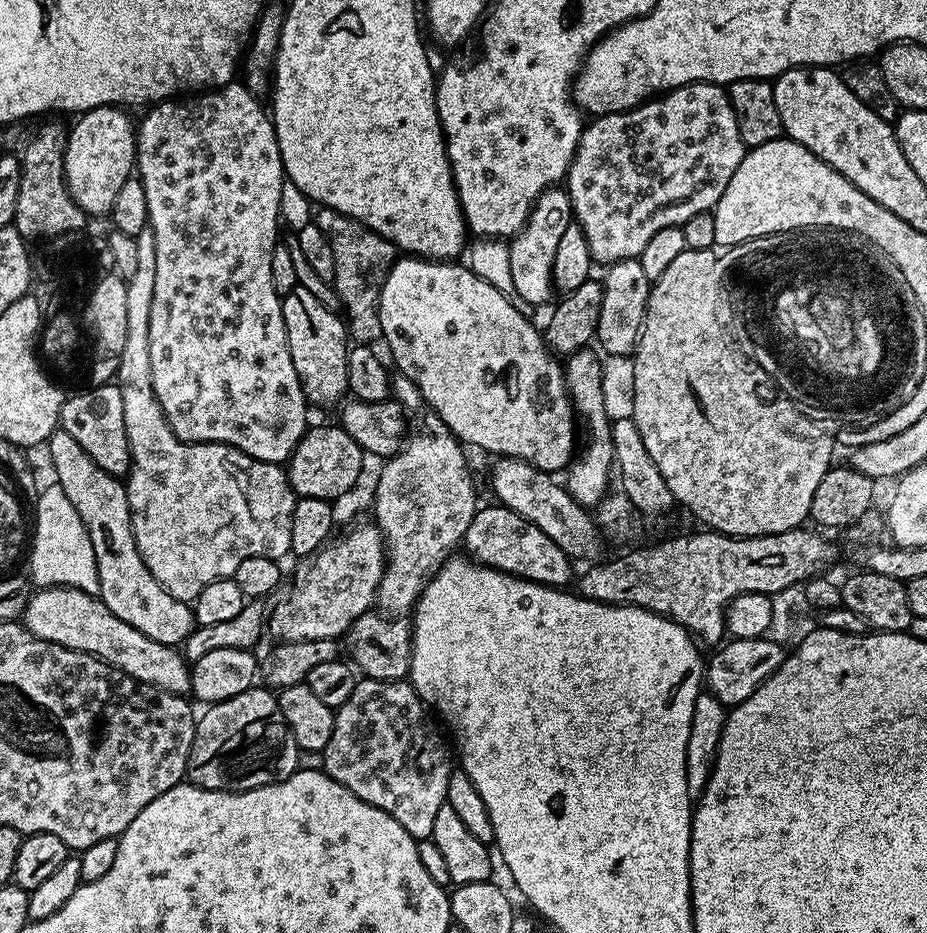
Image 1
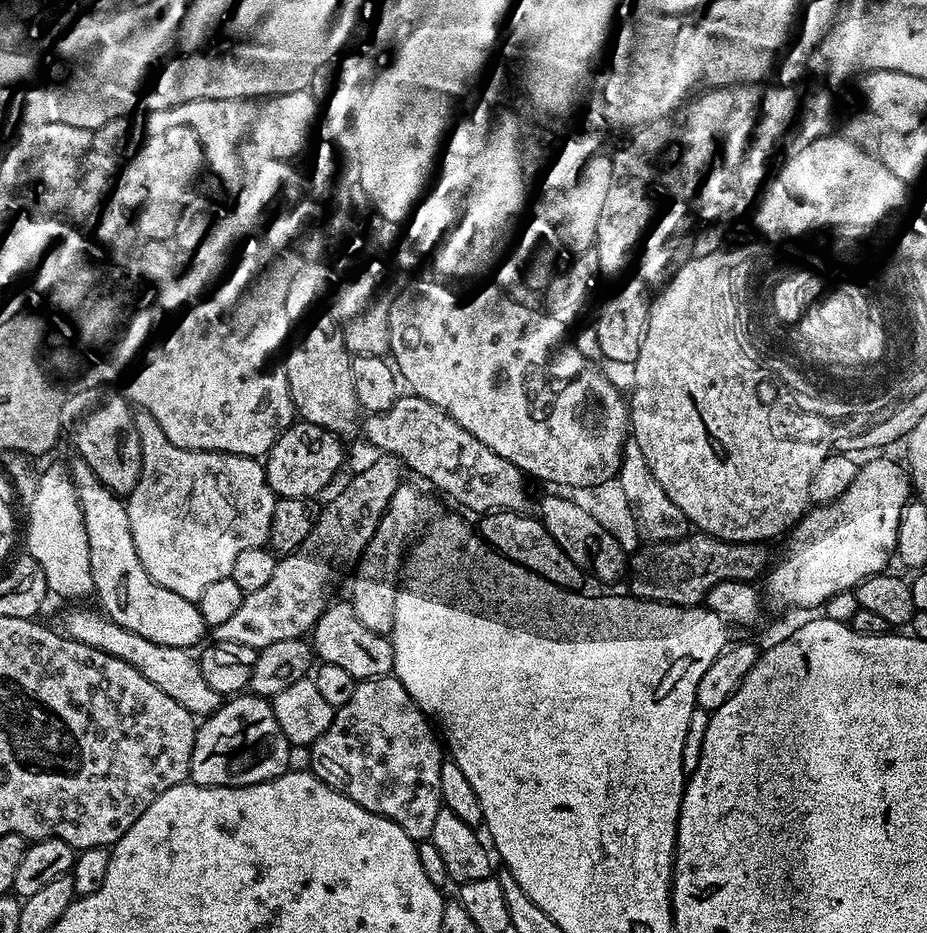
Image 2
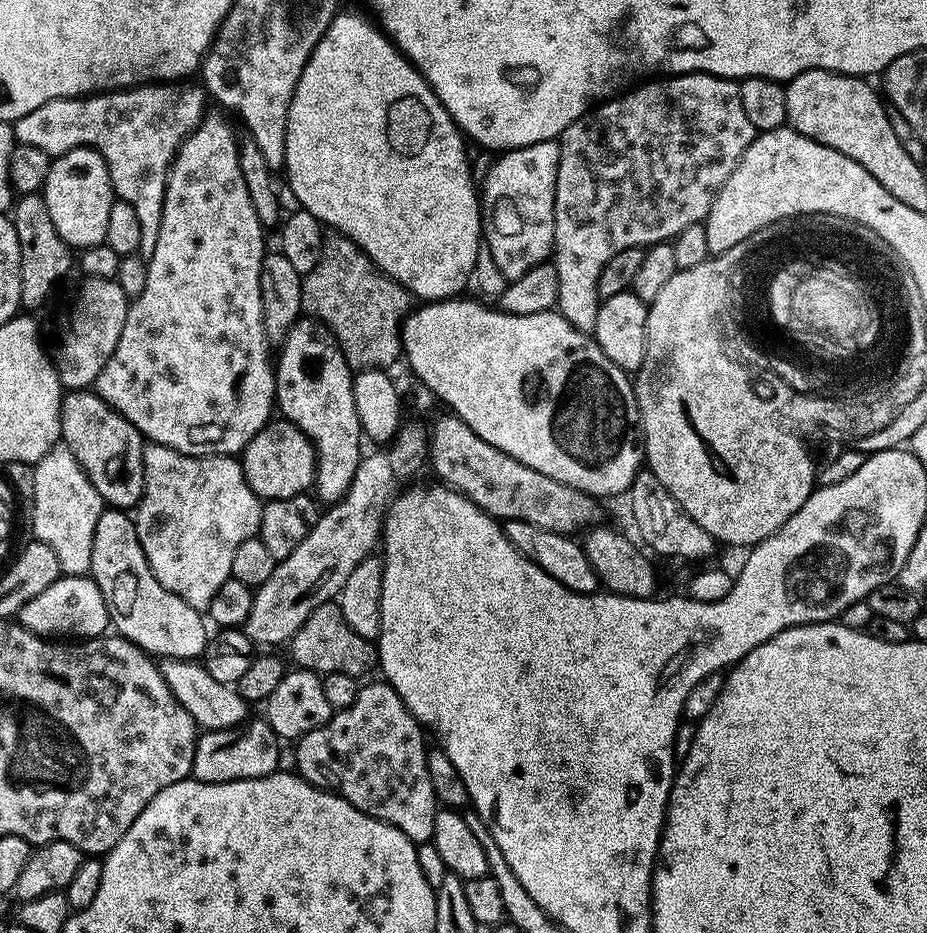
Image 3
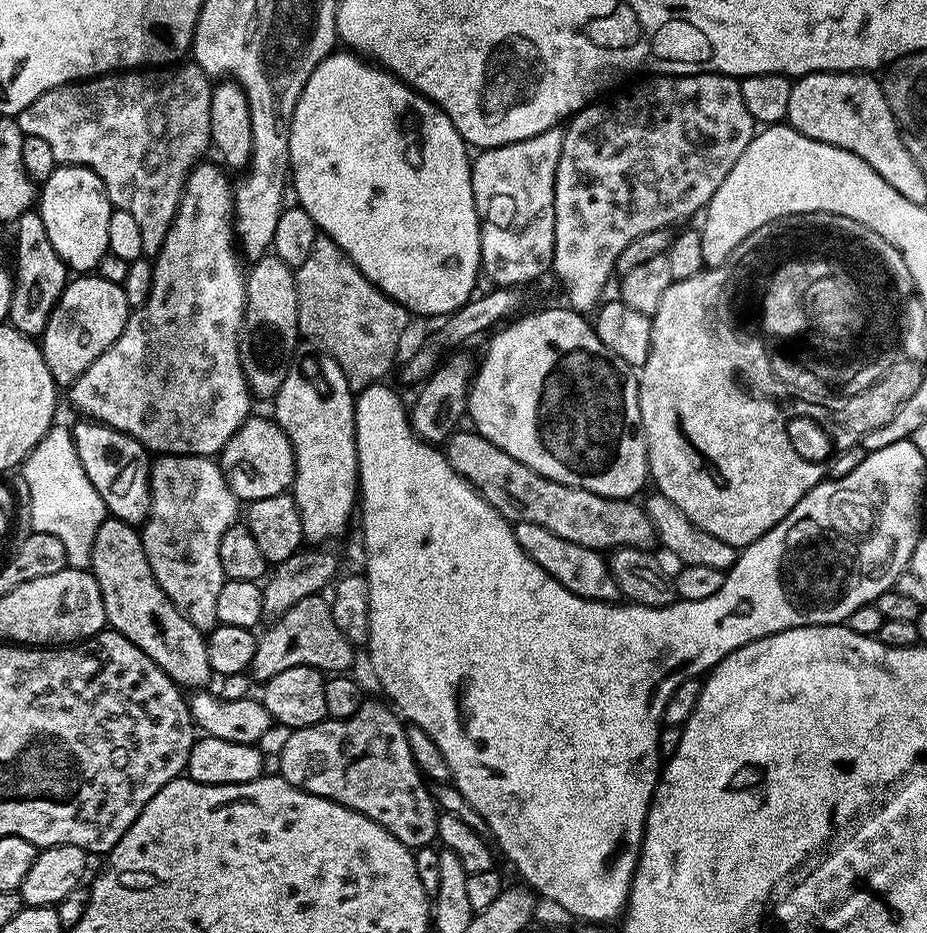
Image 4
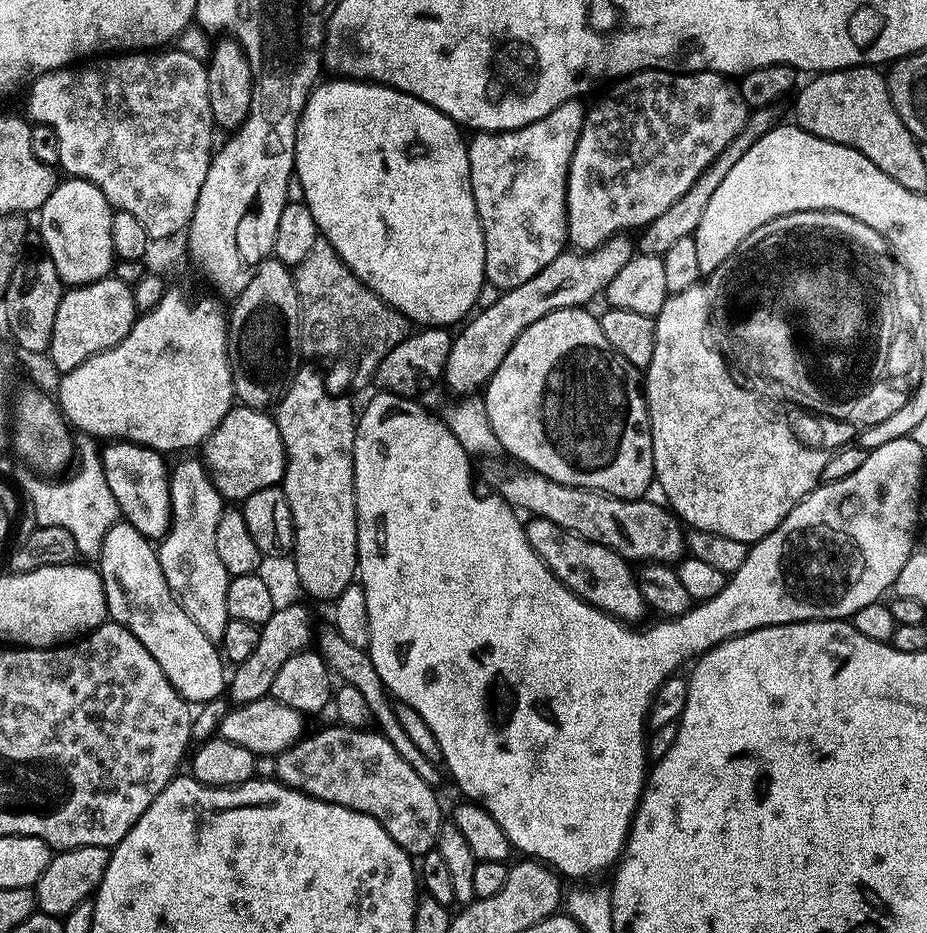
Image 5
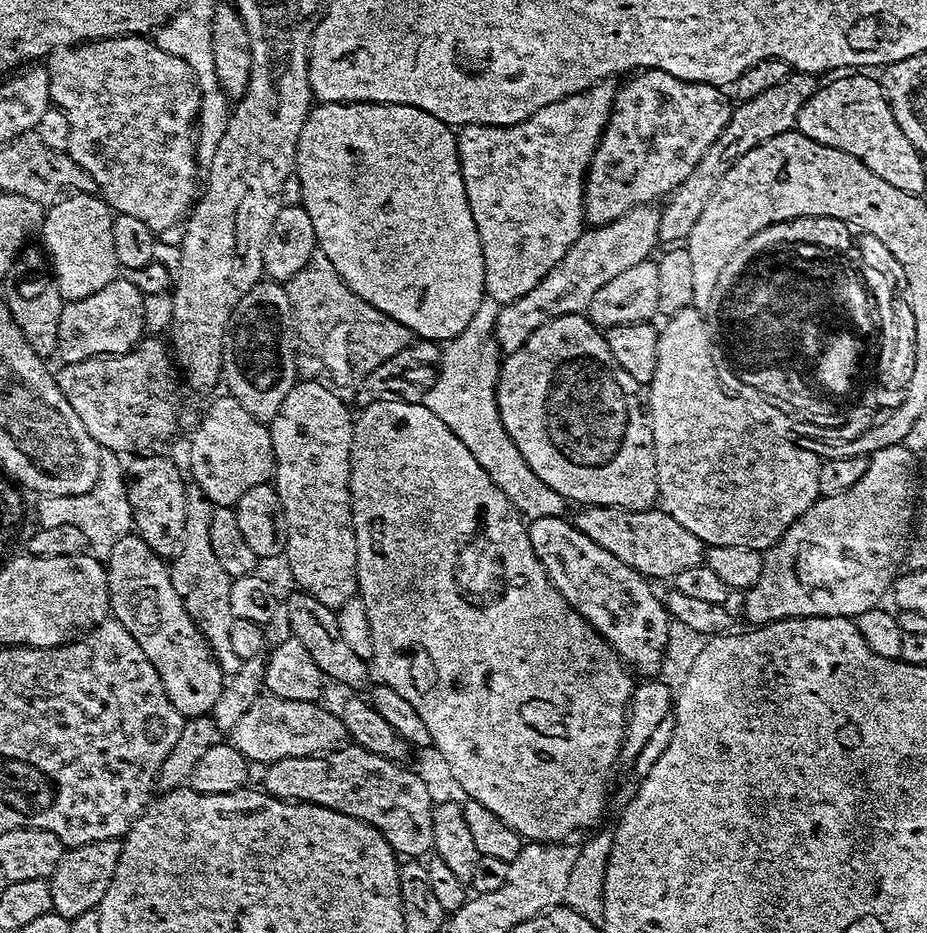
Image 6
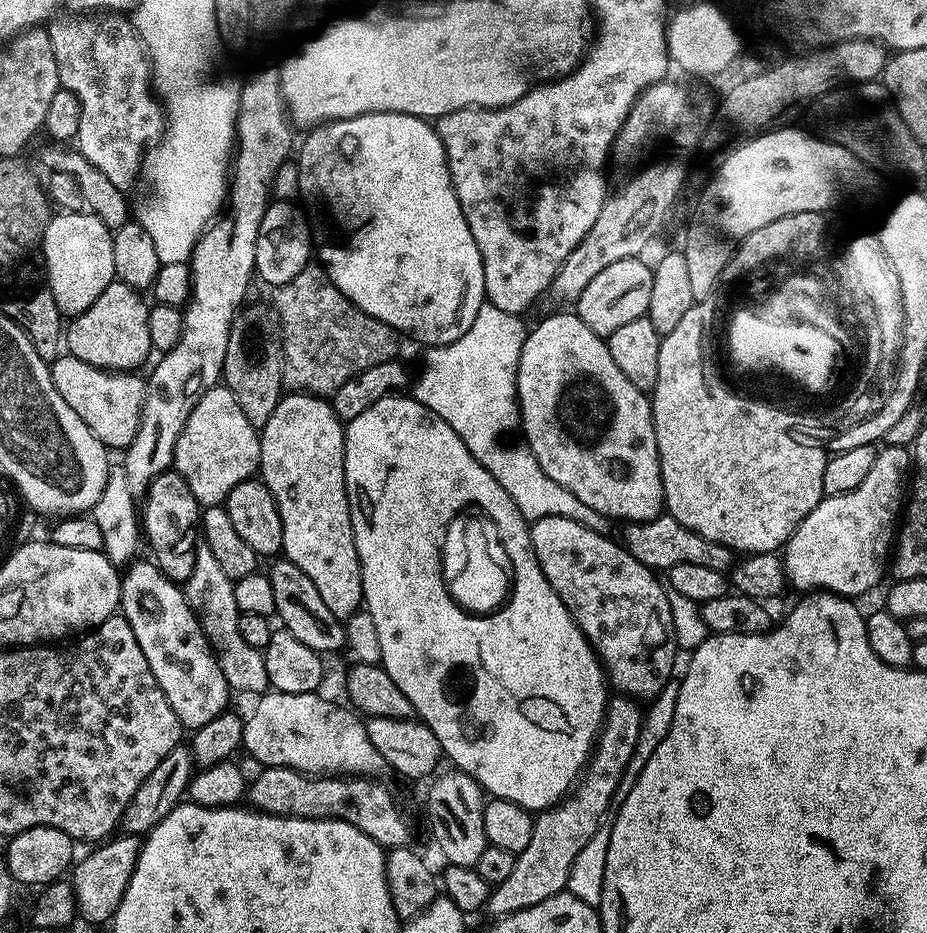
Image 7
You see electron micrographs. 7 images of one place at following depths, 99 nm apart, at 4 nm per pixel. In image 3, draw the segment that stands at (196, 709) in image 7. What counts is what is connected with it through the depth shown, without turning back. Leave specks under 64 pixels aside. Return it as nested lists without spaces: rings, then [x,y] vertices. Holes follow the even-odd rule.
[[[109,507],[98,518],[98,526],[94,526],[90,576],[95,580],[98,590],[102,590],[102,598],[108,607],[111,627],[124,639],[136,644],[153,658],[196,660],[203,657],[204,649],[207,648],[210,639],[209,625],[206,623],[205,617],[190,606],[186,606],[186,602],[182,602],[182,598],[178,598],[178,594],[170,594],[170,590],[166,590],[162,586],[162,582],[158,582],[158,578],[154,578],[152,567],[149,566],[146,554],[138,542],[136,521],[127,511]]]

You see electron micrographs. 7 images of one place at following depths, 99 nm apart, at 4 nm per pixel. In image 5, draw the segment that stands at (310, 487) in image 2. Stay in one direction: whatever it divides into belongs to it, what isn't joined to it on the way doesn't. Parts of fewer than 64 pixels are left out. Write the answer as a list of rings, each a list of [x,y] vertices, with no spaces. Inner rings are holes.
[[[234,406],[226,413],[216,429],[204,439],[202,445],[202,465],[207,472],[208,479],[217,494],[225,501],[236,500],[242,502],[260,490],[275,488],[281,483],[284,475],[284,448],[276,431],[276,425],[271,415],[247,406]]]

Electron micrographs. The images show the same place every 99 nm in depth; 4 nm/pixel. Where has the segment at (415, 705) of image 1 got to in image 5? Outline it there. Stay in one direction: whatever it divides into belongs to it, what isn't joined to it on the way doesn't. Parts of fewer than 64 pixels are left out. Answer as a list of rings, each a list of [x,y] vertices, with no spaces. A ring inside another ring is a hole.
[[[335,727],[324,728],[313,736],[305,735],[290,745],[285,752],[279,753],[276,756],[275,779],[287,788],[305,792],[307,796],[312,796],[316,800],[337,804],[374,818],[380,823],[382,830],[390,834],[393,842],[413,858],[422,858],[426,853],[433,851],[437,847],[437,836],[442,827],[441,801],[433,802],[434,796],[428,795],[433,787],[424,788],[425,777],[407,765],[380,732],[368,732],[369,730],[364,728]]]

